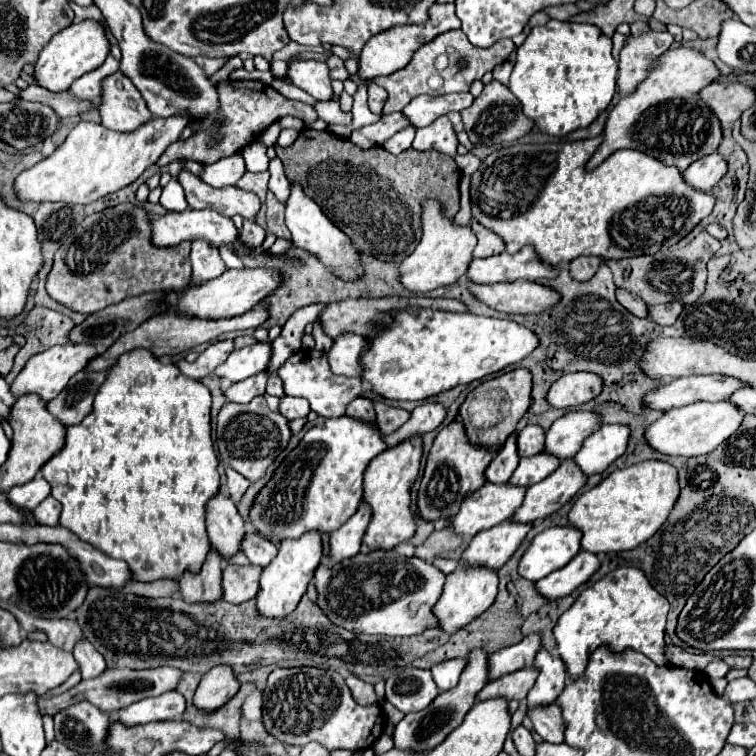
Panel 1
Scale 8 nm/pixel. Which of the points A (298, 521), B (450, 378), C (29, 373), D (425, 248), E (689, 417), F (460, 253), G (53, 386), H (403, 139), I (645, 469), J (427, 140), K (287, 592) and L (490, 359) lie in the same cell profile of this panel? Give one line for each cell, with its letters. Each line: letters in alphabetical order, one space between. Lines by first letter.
A
B L
C G
D F
E
H
I
J
K

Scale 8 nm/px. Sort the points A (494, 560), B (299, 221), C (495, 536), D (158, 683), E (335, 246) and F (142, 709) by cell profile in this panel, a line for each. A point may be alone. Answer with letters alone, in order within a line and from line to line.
A C
B E
D
F

